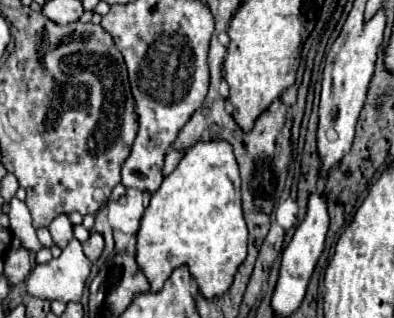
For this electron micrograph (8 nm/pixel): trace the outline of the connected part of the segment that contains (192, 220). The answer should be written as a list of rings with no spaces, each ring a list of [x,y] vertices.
[[[214,140],[214,142],[198,142],[192,148],[188,148],[176,170],[170,176],[166,176],[162,186],[154,192],[142,216],[142,226],[136,238],[138,238],[136,262],[140,270],[146,274],[152,292],[162,290],[164,282],[168,280],[174,268],[188,266],[192,278],[198,284],[200,294],[206,300],[222,296],[232,284],[238,266],[246,258],[246,240],[248,240],[248,230],[240,206],[240,176],[236,158],[232,154],[232,146],[224,140]]]

